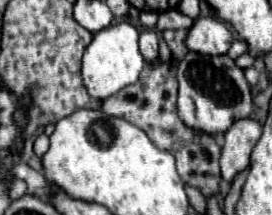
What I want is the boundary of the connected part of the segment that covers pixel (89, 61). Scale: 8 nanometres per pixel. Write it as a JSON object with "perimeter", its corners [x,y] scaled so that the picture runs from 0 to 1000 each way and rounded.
{"perimeter":[[[478,102],[412,112],[368,140],[360,158],[346,158],[346,186],[331,195],[301,270],[301,363],[309,363],[309,400],[324,409],[331,447],[390,465],[434,419],[449,419],[456,400],[478,400],[507,372],[537,298],[507,233],[507,186],[515,186],[515,140]]]}

